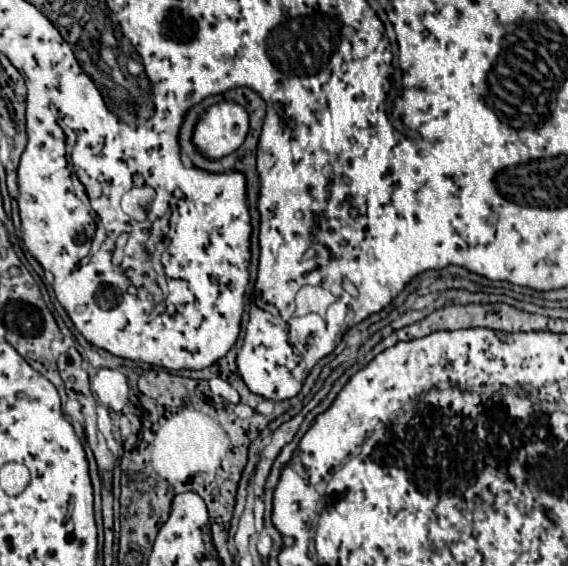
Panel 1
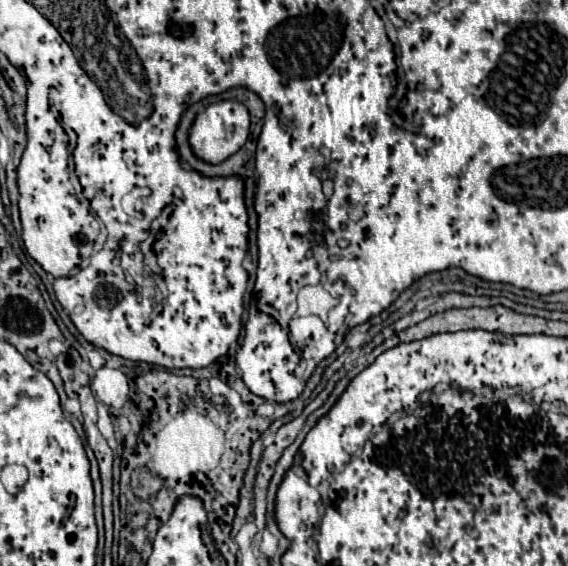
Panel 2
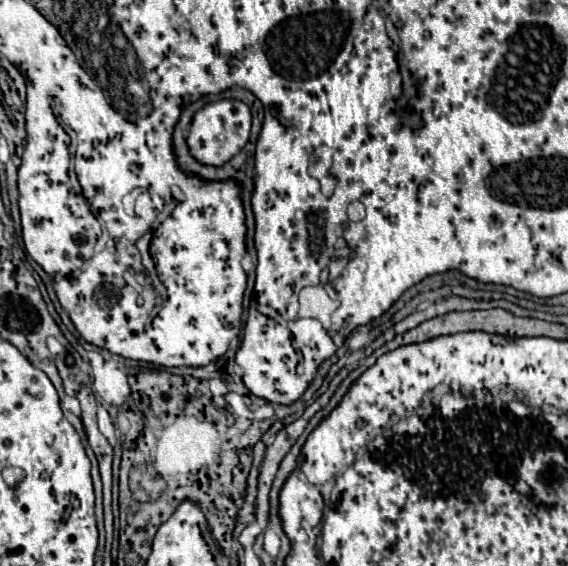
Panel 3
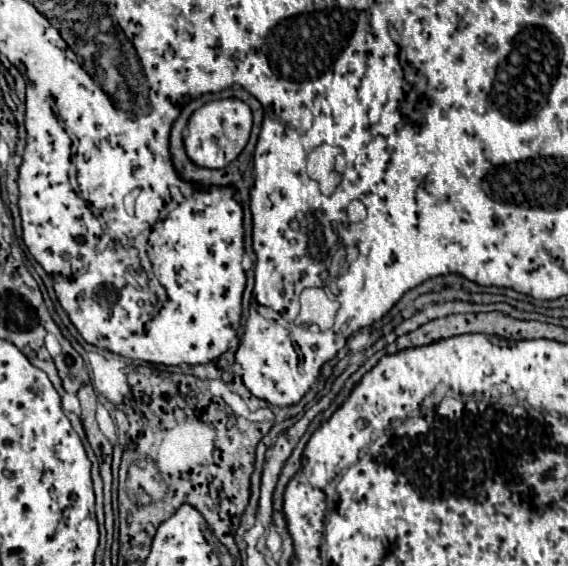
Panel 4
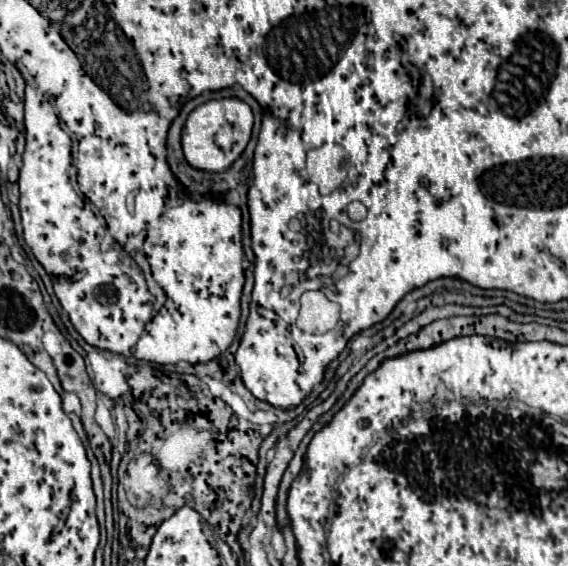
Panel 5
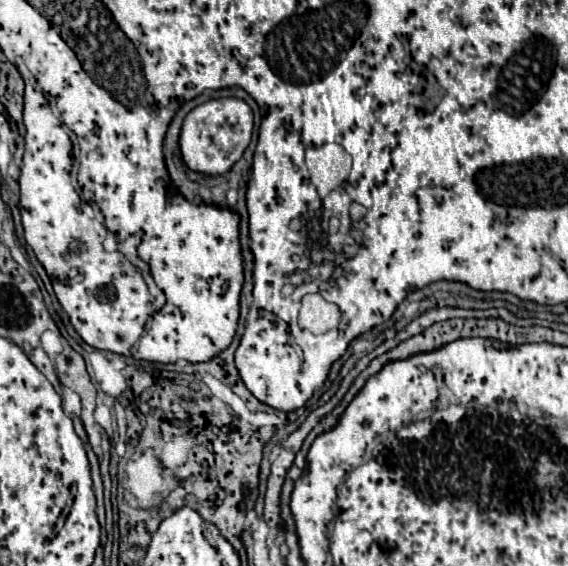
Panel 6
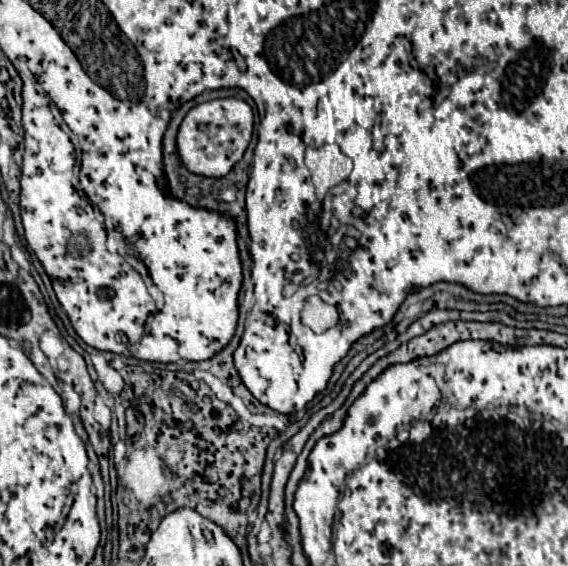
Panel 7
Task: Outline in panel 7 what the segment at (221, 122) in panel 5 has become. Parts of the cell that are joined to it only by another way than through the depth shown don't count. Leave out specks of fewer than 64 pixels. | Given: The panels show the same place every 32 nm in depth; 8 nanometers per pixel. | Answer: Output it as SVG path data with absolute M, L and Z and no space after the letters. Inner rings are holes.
M220 98L194 106L180 124L178 132L178 152L184 166L202 176L220 178L226 176L232 166L242 158L246 146L250 144L254 128L252 108L238 98Z

